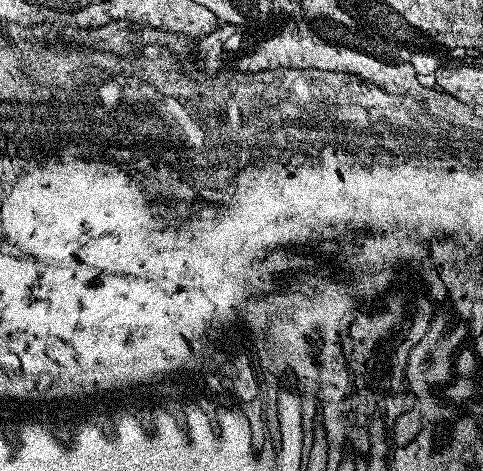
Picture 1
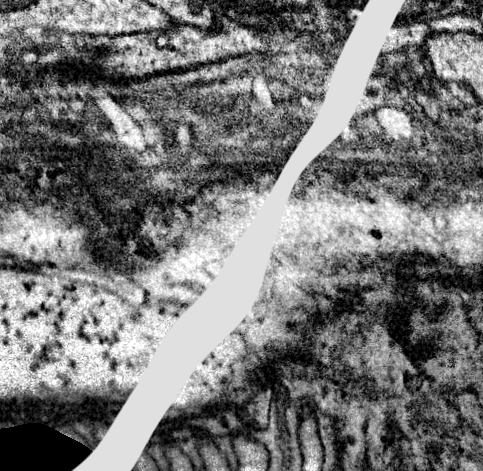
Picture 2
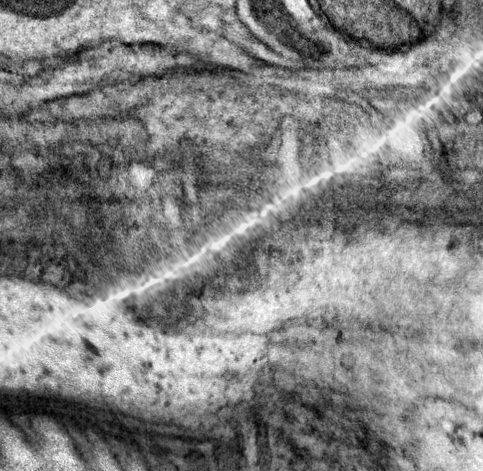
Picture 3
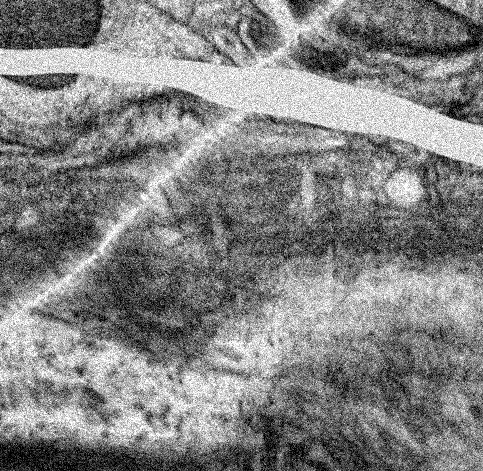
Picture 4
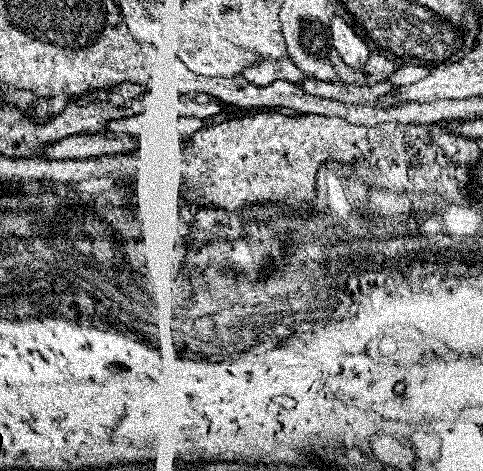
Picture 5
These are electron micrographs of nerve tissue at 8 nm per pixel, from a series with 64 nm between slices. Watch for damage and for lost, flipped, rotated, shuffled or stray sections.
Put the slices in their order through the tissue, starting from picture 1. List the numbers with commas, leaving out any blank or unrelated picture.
1, 2, 4, 3, 5

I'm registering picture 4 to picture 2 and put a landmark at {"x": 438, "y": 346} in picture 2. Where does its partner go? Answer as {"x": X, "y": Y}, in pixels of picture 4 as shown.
{"x": 438, "y": 420}

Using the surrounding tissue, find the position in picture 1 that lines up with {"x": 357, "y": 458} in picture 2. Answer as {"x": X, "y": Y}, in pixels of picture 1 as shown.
{"x": 338, "y": 468}

